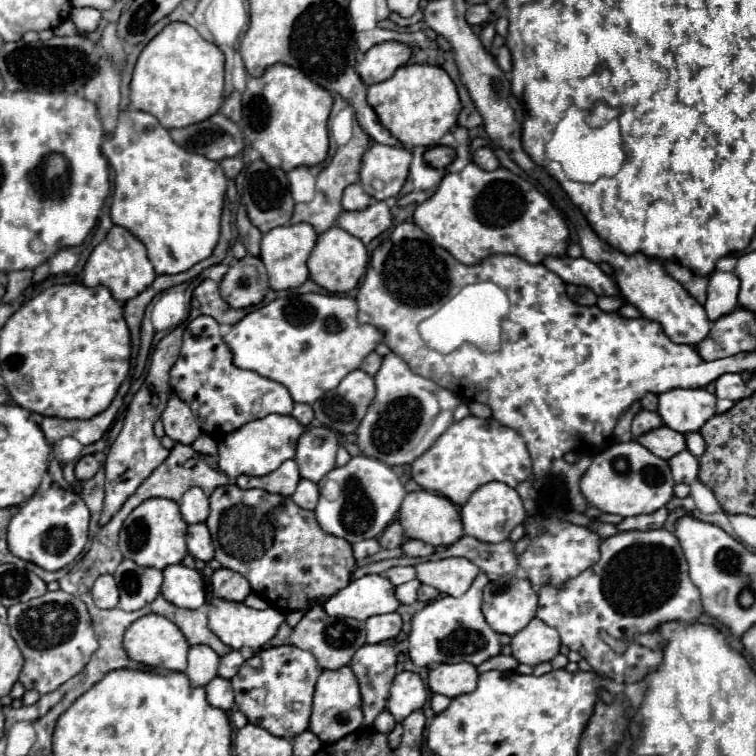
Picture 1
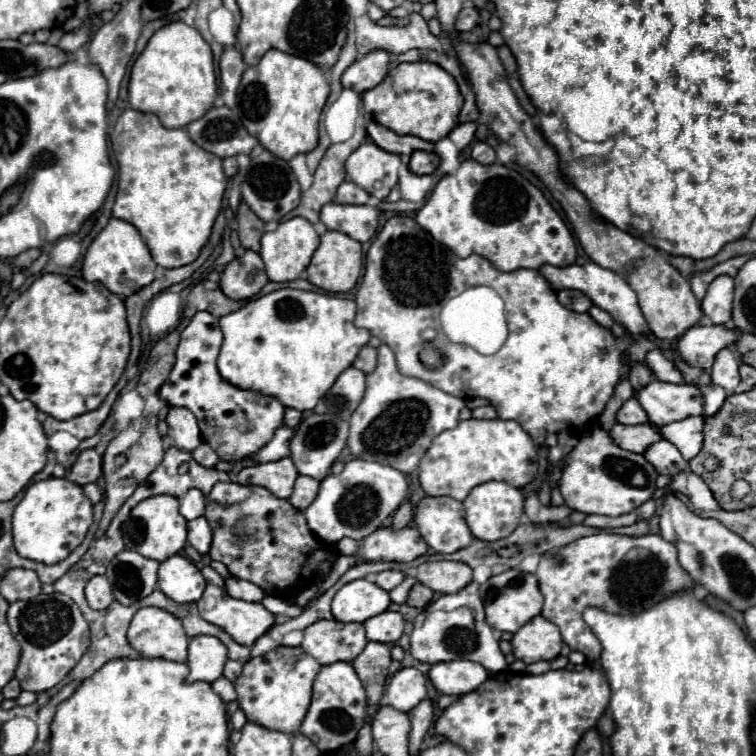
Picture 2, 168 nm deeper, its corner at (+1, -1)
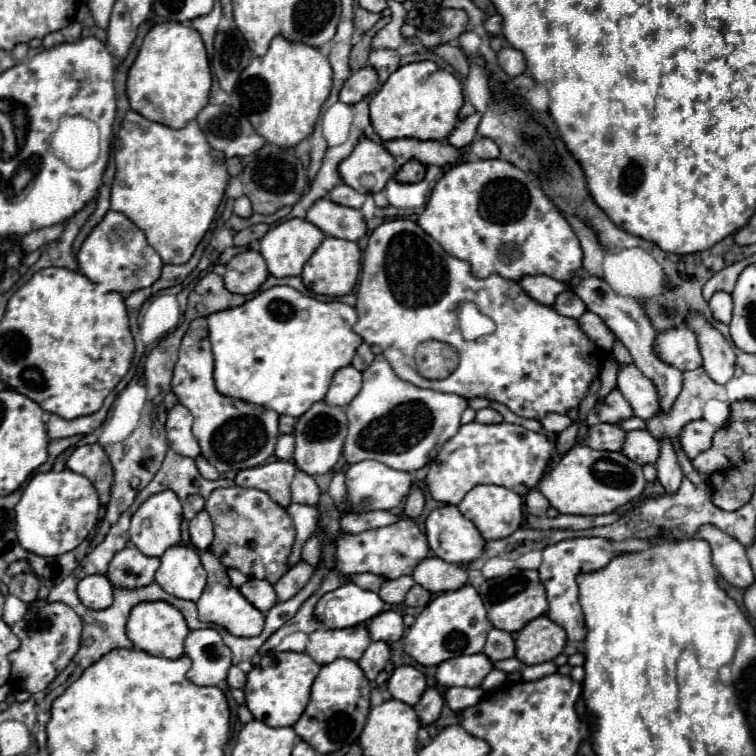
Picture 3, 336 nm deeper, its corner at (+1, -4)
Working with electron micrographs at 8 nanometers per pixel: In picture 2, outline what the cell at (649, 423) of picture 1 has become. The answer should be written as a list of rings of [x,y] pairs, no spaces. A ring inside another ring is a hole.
[[[630,398],[620,410],[618,410],[618,422],[620,424],[646,424],[648,416],[644,412],[644,408],[640,408],[640,402],[636,398]]]

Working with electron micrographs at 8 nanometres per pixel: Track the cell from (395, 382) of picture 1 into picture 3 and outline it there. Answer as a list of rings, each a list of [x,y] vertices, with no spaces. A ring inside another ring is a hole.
[[[376,355],[362,375],[362,389],[346,407],[348,435],[344,441],[344,457],[348,463],[374,459],[392,469],[416,471],[434,459],[438,449],[456,435],[460,417],[468,407],[464,397],[420,389],[402,381],[384,355]]]

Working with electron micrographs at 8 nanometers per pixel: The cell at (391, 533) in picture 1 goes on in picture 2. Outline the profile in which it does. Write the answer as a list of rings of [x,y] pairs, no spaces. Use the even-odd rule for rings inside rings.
[[[404,502],[392,516],[392,528],[394,530],[400,530],[400,528],[406,528],[410,522],[412,522],[412,514],[414,514],[414,508],[410,502]]]

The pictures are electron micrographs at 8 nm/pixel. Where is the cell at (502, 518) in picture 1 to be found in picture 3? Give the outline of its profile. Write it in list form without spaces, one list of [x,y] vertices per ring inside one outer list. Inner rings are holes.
[[[476,485],[458,505],[486,541],[512,535],[522,525],[522,507],[518,493],[498,485]]]

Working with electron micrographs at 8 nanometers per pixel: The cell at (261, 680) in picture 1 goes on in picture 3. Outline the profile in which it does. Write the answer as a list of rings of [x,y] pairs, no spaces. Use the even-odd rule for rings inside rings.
[[[268,653],[264,655],[258,665],[248,673],[248,683],[244,687],[248,709],[252,711],[254,719],[268,723],[270,727],[292,727],[300,715],[304,713],[310,687],[320,671],[320,665],[306,653]]]

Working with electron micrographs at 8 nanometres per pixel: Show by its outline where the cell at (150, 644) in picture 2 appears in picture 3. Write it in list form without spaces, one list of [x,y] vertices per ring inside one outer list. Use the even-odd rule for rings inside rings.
[[[144,601],[134,605],[126,625],[128,639],[134,643],[136,649],[142,649],[156,657],[168,657],[168,659],[178,659],[180,655],[184,655],[184,639],[188,631],[190,629],[180,609],[176,609],[166,601]]]

